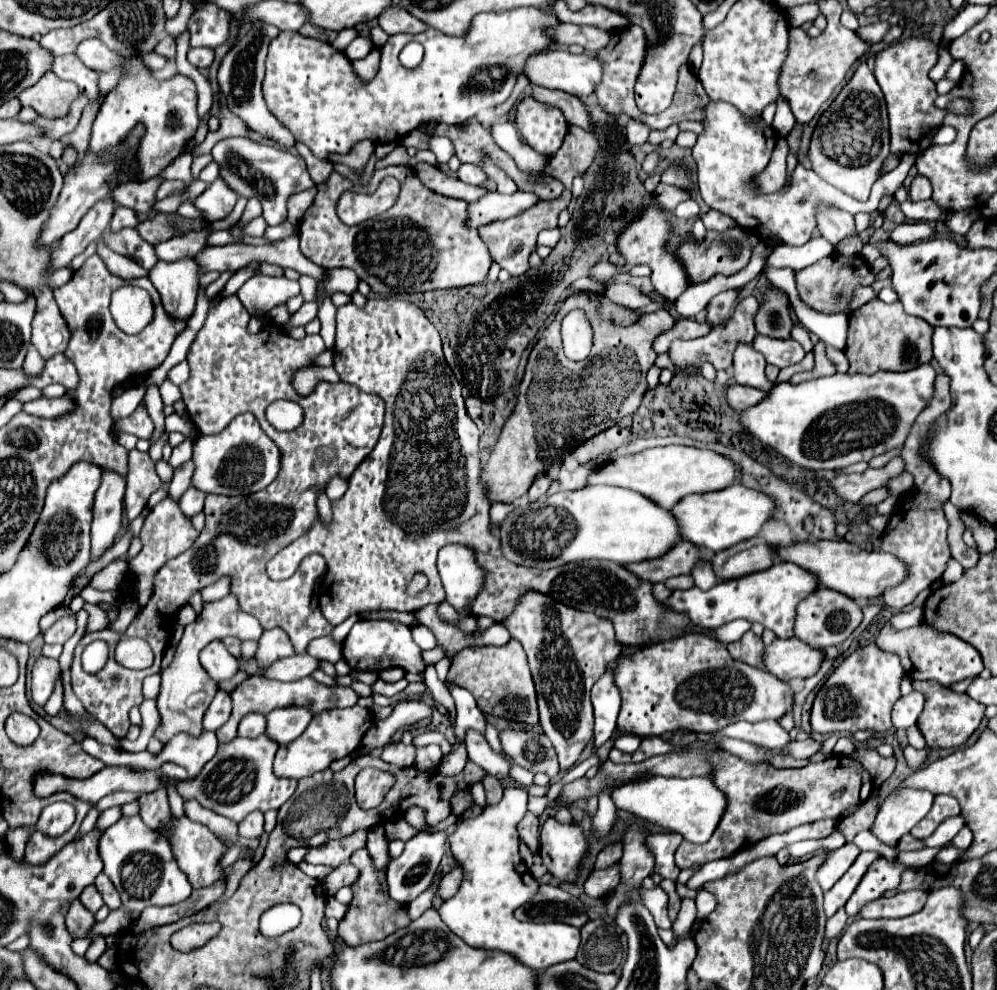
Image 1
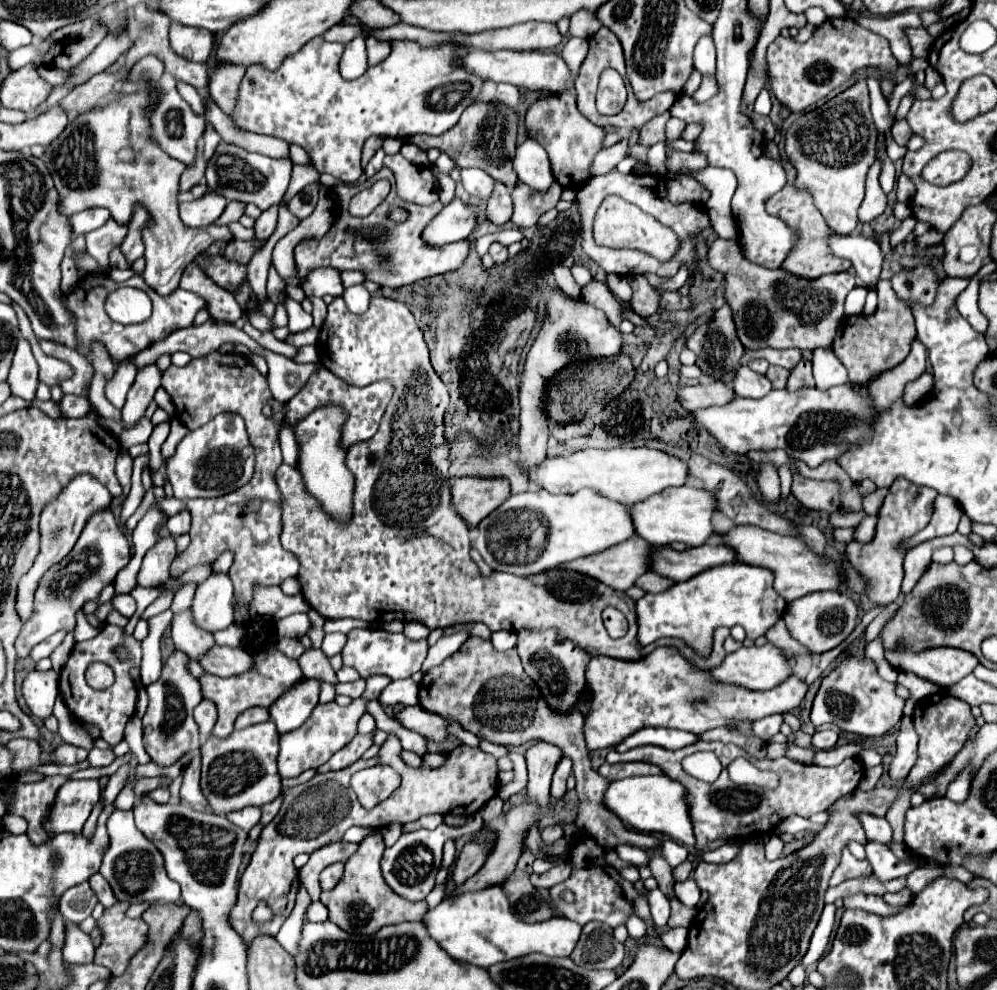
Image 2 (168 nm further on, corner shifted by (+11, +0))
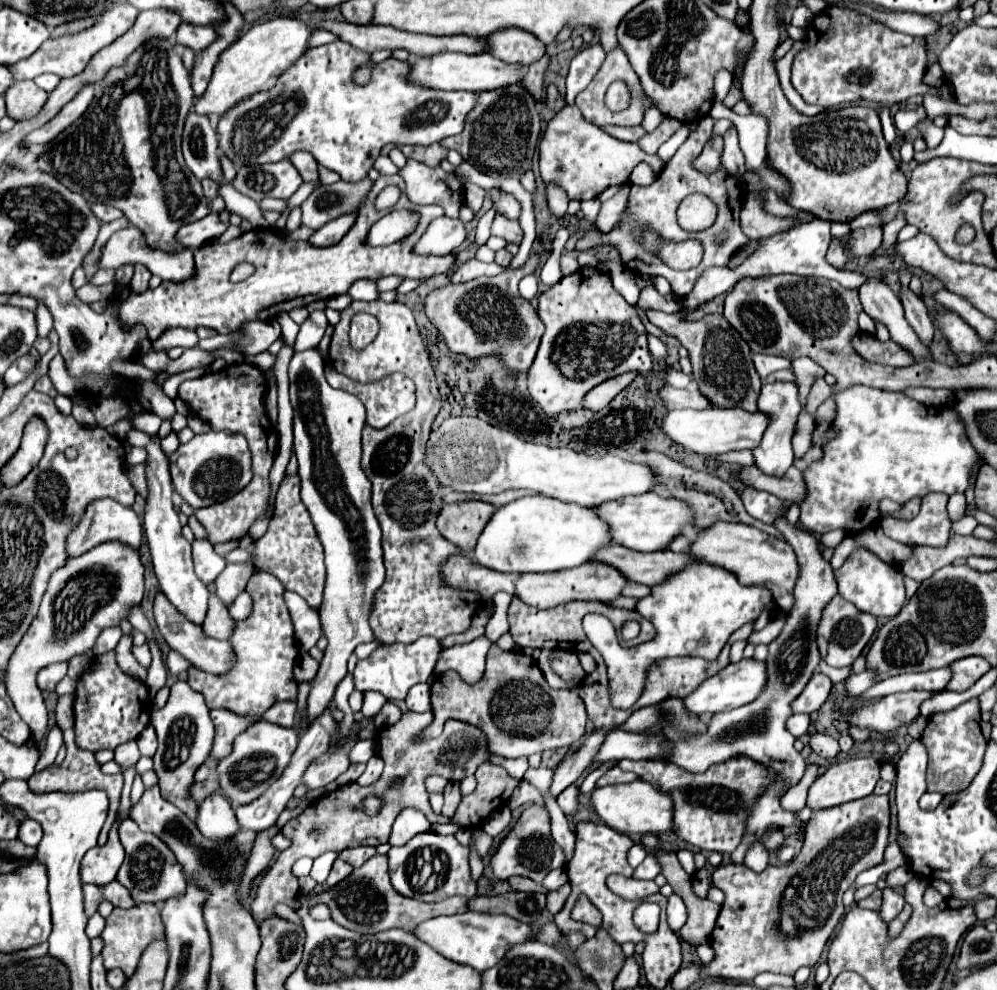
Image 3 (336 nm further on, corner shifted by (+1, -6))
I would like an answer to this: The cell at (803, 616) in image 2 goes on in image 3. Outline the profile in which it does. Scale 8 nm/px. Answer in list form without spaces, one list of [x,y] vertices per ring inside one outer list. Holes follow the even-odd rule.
[[[836,594],[832,598],[832,602],[828,602],[828,606],[824,608],[824,614],[822,614],[820,626],[818,626],[818,636],[828,640],[828,654],[826,654],[824,662],[834,668],[850,666],[860,656],[860,652],[872,638],[874,630],[876,630],[876,618],[872,614],[860,612],[856,606],[844,602],[844,598],[840,598],[840,594]]]

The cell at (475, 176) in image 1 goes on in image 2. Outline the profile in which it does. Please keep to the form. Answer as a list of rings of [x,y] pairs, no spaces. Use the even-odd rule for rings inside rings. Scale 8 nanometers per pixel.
[[[468,168],[468,170],[460,170],[462,174],[462,186],[470,196],[476,196],[480,200],[488,200],[492,190],[494,190],[494,178],[488,176],[486,172],[478,170],[478,168]]]

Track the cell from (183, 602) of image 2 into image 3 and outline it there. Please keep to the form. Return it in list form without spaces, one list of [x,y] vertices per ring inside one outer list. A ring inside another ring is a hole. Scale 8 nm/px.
[[[196,538],[192,542],[192,556],[194,556],[194,566],[196,566],[196,576],[204,582],[204,586],[214,582],[216,576],[226,566],[226,560],[212,550],[212,544],[208,540]]]

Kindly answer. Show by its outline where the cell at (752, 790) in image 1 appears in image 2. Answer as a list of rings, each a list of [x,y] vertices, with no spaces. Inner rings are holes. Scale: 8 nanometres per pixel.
[[[694,742],[686,748],[680,750],[664,750],[660,746],[640,746],[640,748],[632,748],[628,752],[618,752],[618,750],[610,750],[606,756],[606,762],[616,764],[616,762],[648,762],[658,766],[668,778],[678,780],[684,788],[686,788],[686,804],[690,808],[690,820],[694,826],[694,836],[696,836],[696,848],[700,850],[704,844],[718,840],[718,838],[738,838],[738,840],[746,840],[746,838],[754,838],[756,834],[766,834],[770,830],[774,830],[774,826],[778,826],[784,818],[788,818],[790,814],[798,814],[802,818],[810,818],[812,814],[820,812],[820,802],[834,802],[840,796],[852,792],[860,778],[864,776],[864,766],[858,758],[846,758],[842,764],[838,764],[836,768],[820,768],[814,764],[800,764],[794,762],[790,758],[780,758],[785,756],[788,746],[785,743],[770,743],[767,745],[767,757],[762,760],[756,760],[752,756],[748,756],[746,750],[738,748],[736,744],[724,744],[724,742]],[[702,750],[710,750],[718,756],[718,760],[722,762],[722,774],[714,784],[706,784],[702,780],[696,780],[692,776],[688,776],[682,770],[682,760],[694,752],[702,752]],[[728,756],[744,756],[746,760],[750,760],[752,764],[756,764],[756,768],[760,770],[772,770],[780,776],[780,786],[776,790],[766,790],[760,786],[736,786],[730,778],[728,778]]]

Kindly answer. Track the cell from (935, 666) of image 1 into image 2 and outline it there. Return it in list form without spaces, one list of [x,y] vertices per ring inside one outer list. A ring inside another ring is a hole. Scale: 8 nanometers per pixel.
[[[934,648],[930,652],[886,652],[886,660],[894,664],[896,670],[918,674],[942,688],[954,686],[964,676],[972,674],[978,666],[978,658],[966,650],[958,648]]]

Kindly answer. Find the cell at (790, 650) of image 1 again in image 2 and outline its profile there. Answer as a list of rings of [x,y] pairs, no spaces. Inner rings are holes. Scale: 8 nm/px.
[[[770,642],[760,648],[758,646],[752,646],[752,648],[742,646],[740,650],[728,654],[718,668],[710,670],[710,678],[714,682],[734,684],[734,686],[742,686],[746,690],[770,690],[776,684],[780,684],[782,680],[786,680],[786,674],[792,674],[790,660],[786,660],[786,656],[782,656],[782,650]]]

